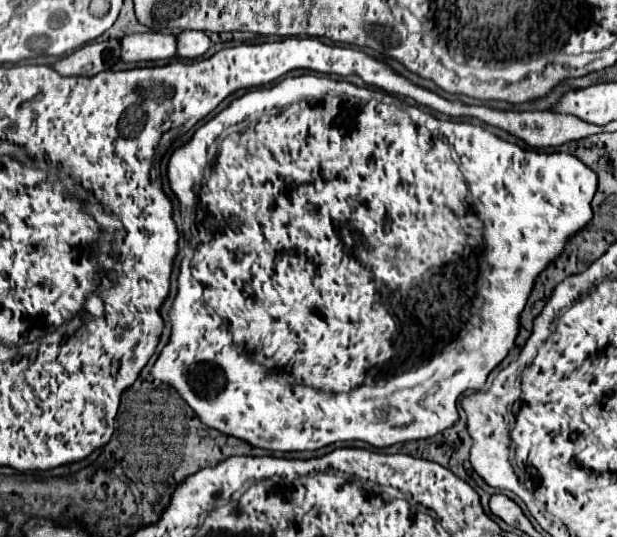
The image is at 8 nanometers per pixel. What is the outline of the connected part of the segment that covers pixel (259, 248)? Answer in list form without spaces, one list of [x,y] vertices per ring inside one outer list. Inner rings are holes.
[[[323,75],[285,77],[283,81],[279,81],[279,83],[275,83],[271,87],[253,89],[253,91],[247,91],[245,95],[233,99],[221,113],[217,113],[213,119],[209,119],[205,125],[201,125],[185,145],[177,147],[173,151],[173,155],[169,159],[169,165],[167,165],[167,177],[169,177],[169,187],[171,187],[171,179],[189,179],[189,185],[187,185],[189,187],[189,195],[187,195],[187,199],[189,197],[193,199],[191,203],[195,207],[195,215],[193,213],[183,213],[183,203],[185,203],[185,195],[183,195],[183,201],[179,199],[179,211],[181,211],[183,235],[185,235],[185,241],[187,241],[189,246],[184,248],[185,256],[181,262],[178,276],[178,292],[171,309],[169,309],[169,319],[171,319],[171,325],[173,325],[171,327],[171,337],[169,337],[167,345],[163,347],[163,351],[159,353],[157,361],[153,363],[151,375],[155,379],[159,379],[161,383],[167,383],[169,387],[175,387],[175,391],[179,391],[179,395],[187,401],[187,405],[199,415],[201,423],[205,423],[207,427],[213,427],[213,429],[217,429],[217,431],[221,431],[225,435],[239,437],[239,439],[251,443],[253,447],[261,447],[261,449],[269,449],[269,451],[315,451],[319,447],[325,447],[325,445],[331,445],[331,443],[337,443],[337,441],[365,441],[365,443],[369,443],[373,447],[389,447],[389,445],[403,443],[403,441],[427,439],[427,437],[433,437],[433,435],[437,435],[439,431],[443,431],[447,427],[453,427],[457,423],[457,419],[459,419],[457,399],[461,395],[465,395],[465,393],[481,391],[481,387],[487,381],[487,375],[505,359],[505,355],[513,347],[515,335],[519,333],[519,315],[523,313],[523,307],[525,307],[525,303],[527,303],[527,299],[531,295],[531,287],[533,287],[537,275],[543,271],[543,267],[551,265],[551,259],[557,259],[563,253],[563,247],[567,247],[567,239],[571,239],[571,235],[575,235],[575,231],[581,231],[591,221],[591,215],[593,215],[591,199],[593,199],[595,189],[597,189],[597,175],[587,165],[583,165],[577,157],[573,157],[569,153],[563,153],[563,151],[543,153],[543,151],[535,151],[535,149],[523,149],[523,147],[519,147],[515,143],[499,139],[497,135],[493,135],[491,131],[487,131],[487,129],[483,129],[479,125],[473,125],[473,123],[467,123],[467,121],[437,119],[435,115],[425,113],[419,107],[407,105],[405,101],[397,99],[391,93],[379,91],[379,95],[377,95],[375,89],[357,87],[357,85],[349,83],[349,81],[335,81],[335,79],[329,79],[329,77],[323,77]],[[453,155],[459,159],[459,165],[453,161]],[[243,285],[245,285],[243,293],[247,293],[247,309],[245,311],[243,311],[243,297],[239,295]]]

